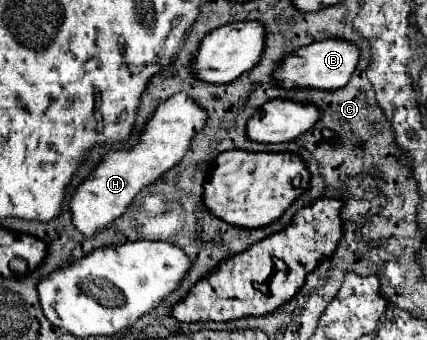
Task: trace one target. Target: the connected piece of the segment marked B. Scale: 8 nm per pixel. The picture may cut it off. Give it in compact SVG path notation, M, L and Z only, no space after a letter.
M327 38L315 44L309 44L307 48L299 48L283 64L275 70L277 84L285 88L323 88L323 90L337 90L347 84L347 80L353 76L357 64L359 64L361 50L357 44L347 42L345 38Z

